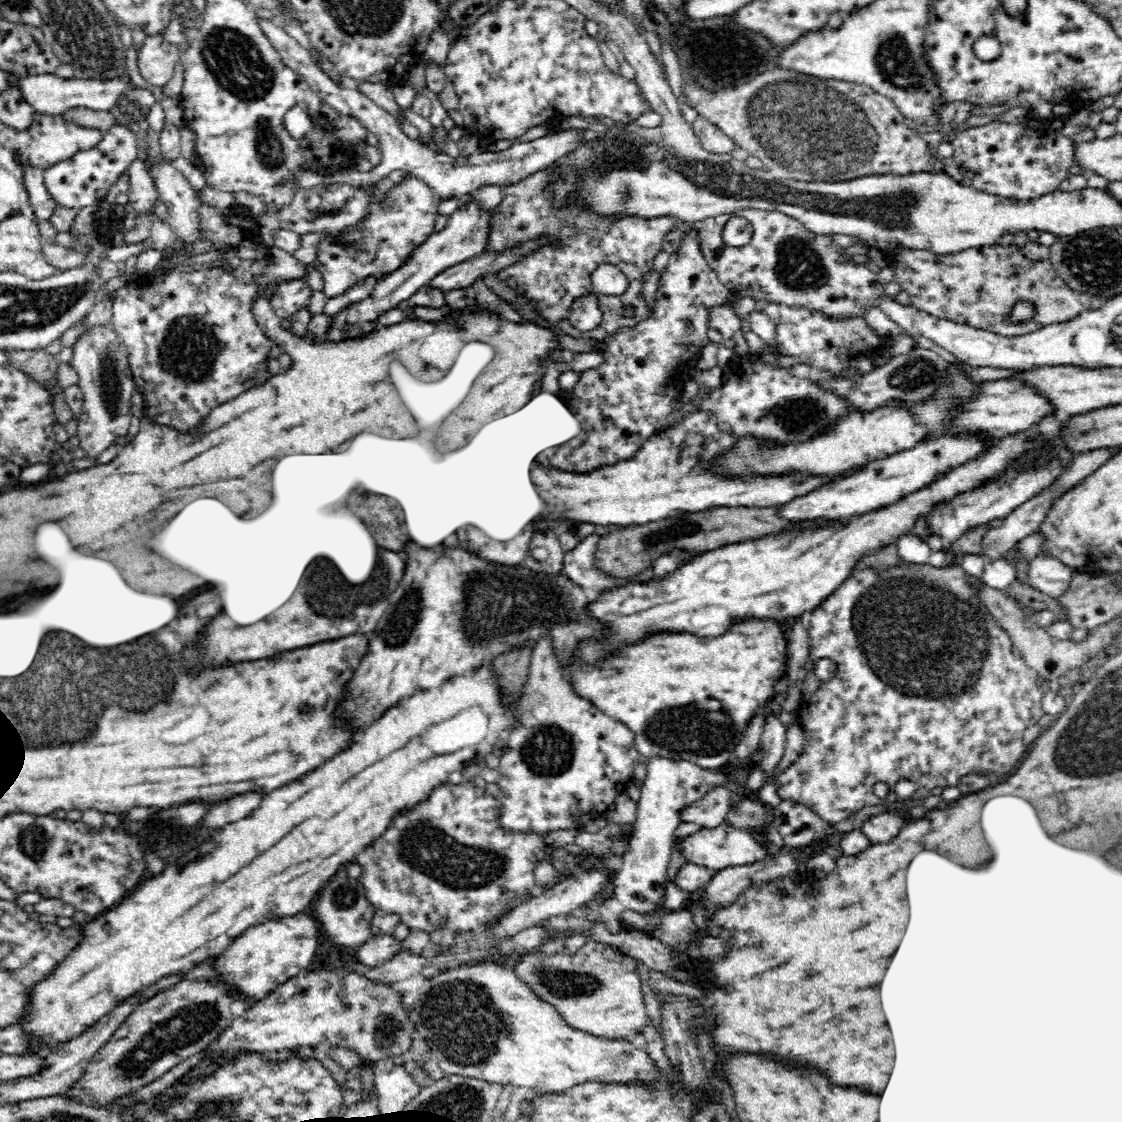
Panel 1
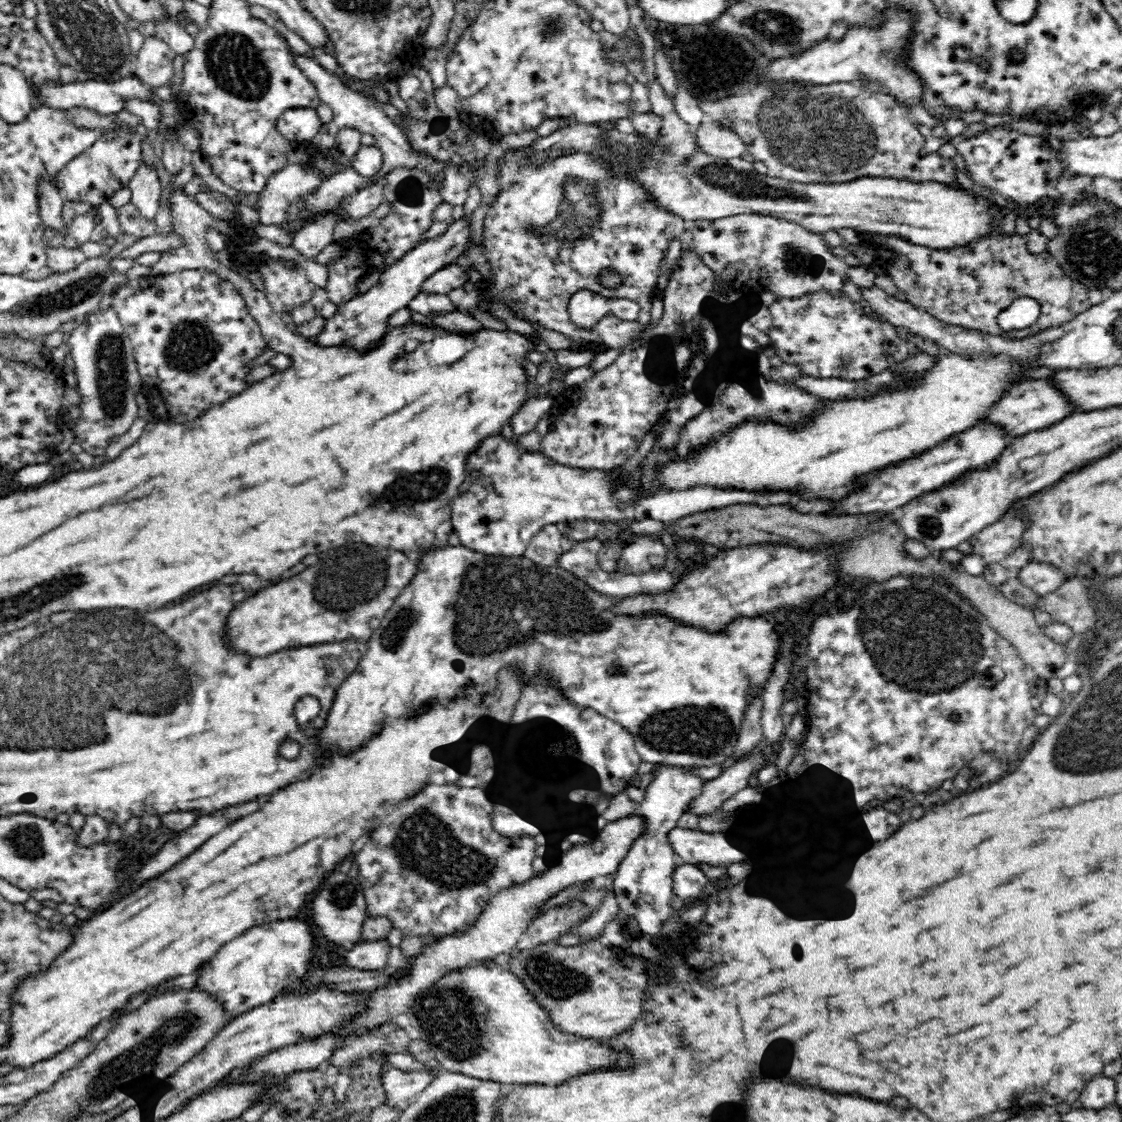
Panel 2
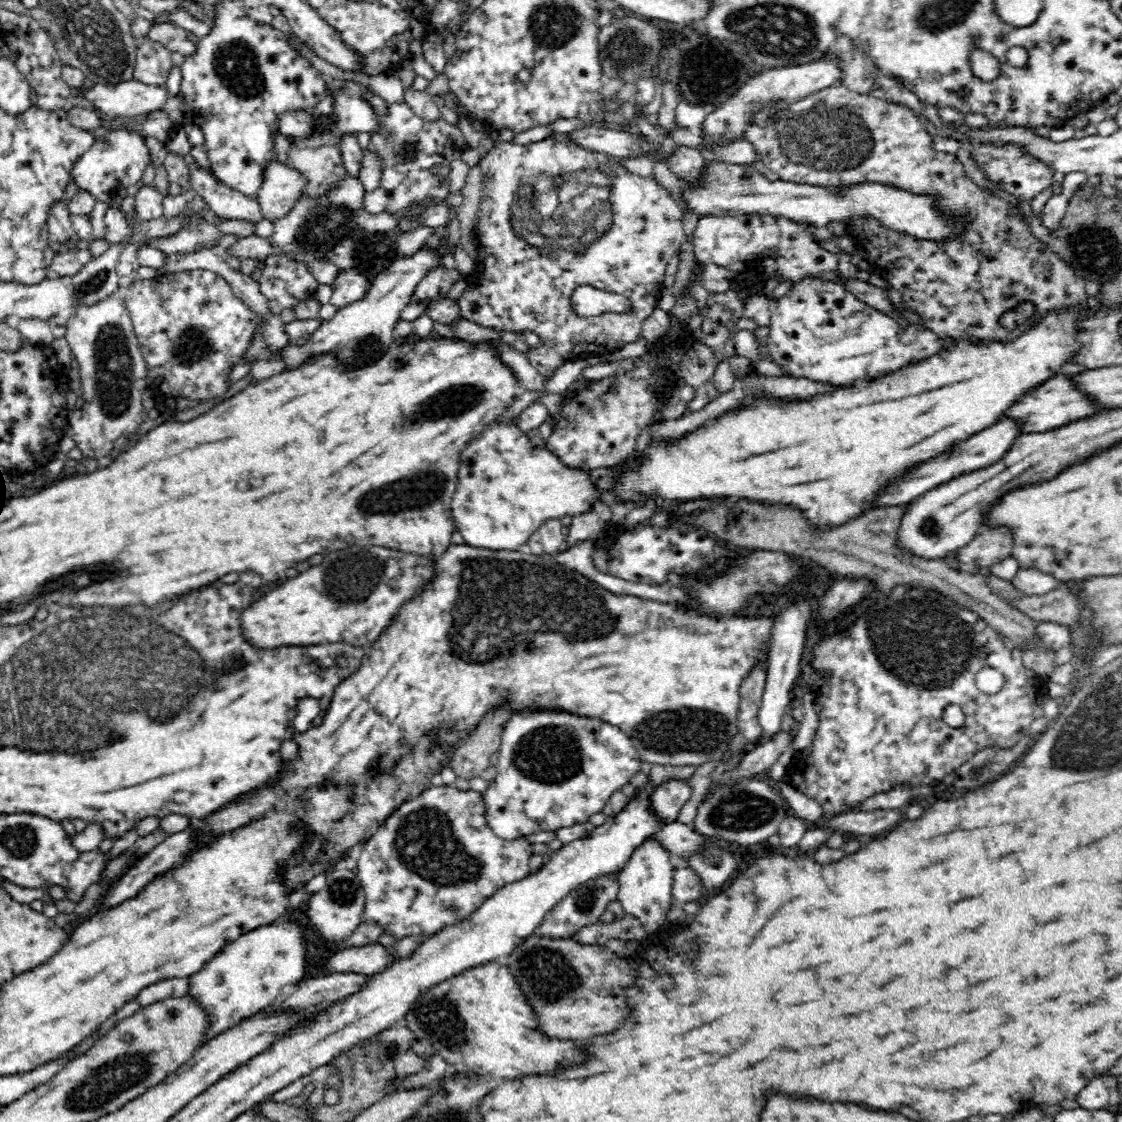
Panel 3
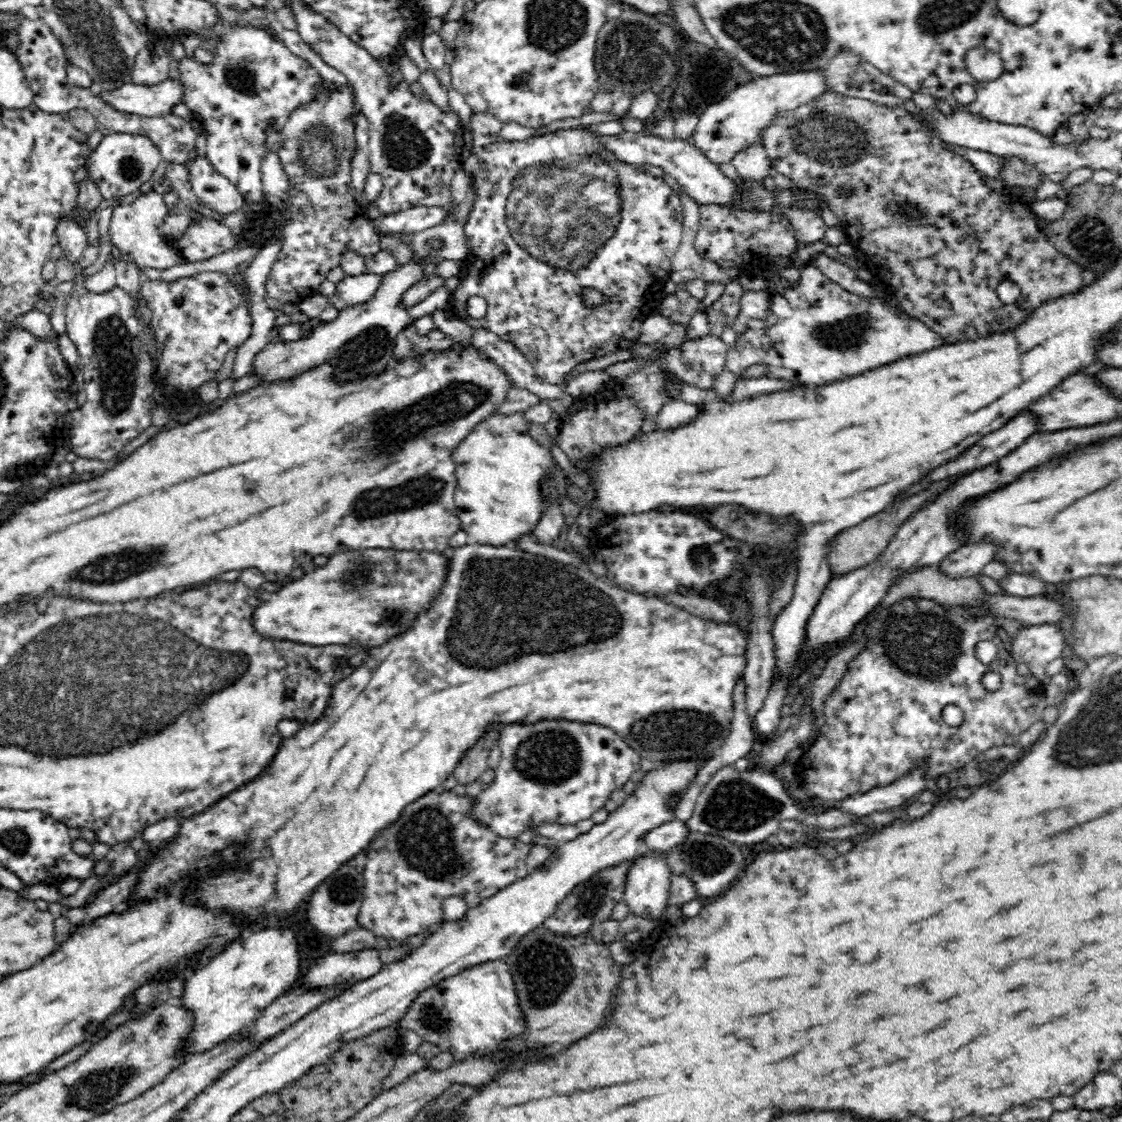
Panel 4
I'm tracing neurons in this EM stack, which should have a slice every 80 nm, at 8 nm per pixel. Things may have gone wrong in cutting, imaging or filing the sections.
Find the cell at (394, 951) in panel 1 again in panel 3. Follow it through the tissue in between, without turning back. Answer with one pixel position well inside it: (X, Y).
(372, 959)

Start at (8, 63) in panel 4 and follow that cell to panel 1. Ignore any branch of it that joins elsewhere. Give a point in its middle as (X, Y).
(10, 108)

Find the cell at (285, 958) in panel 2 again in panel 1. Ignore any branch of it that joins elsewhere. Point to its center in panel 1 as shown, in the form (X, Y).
(269, 954)

